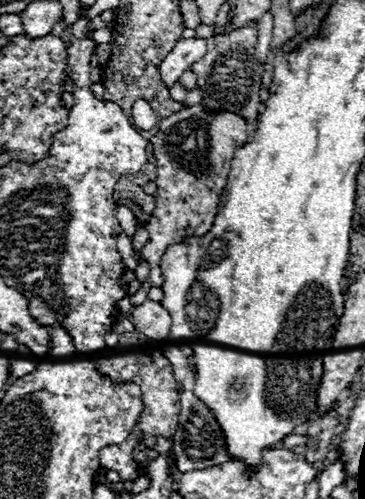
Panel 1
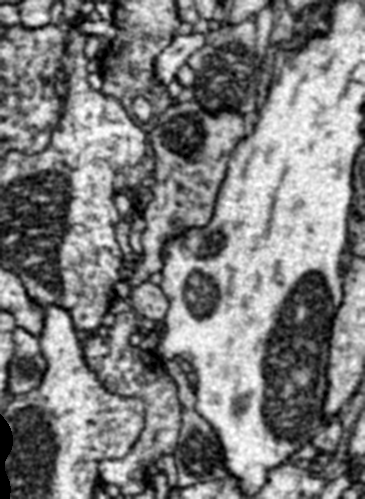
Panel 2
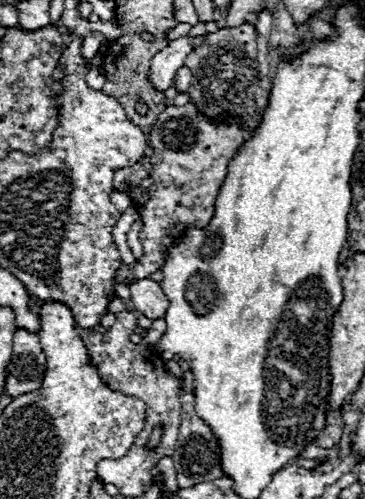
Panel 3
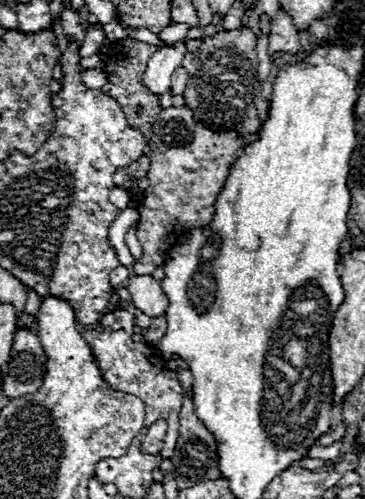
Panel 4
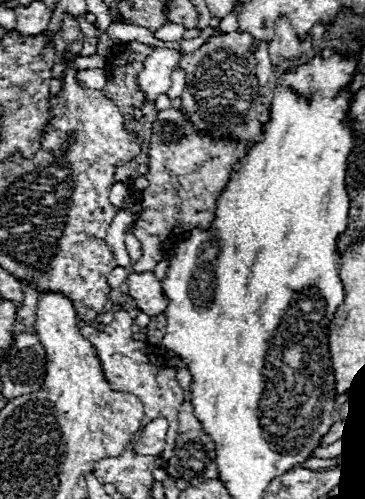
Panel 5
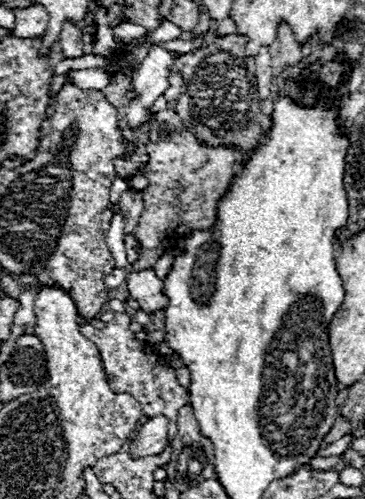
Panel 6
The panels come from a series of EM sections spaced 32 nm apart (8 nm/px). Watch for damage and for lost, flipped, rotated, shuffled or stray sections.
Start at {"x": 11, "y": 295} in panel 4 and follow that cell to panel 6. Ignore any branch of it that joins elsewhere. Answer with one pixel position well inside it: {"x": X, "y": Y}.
{"x": 8, "y": 285}

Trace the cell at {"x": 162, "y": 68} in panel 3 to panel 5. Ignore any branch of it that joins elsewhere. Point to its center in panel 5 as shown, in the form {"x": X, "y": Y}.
{"x": 155, "y": 80}

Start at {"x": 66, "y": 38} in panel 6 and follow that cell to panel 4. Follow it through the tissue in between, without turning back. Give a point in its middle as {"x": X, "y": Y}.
{"x": 70, "y": 19}

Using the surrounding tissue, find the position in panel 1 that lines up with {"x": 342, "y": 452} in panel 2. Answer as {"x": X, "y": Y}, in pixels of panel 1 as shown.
{"x": 340, "y": 437}

